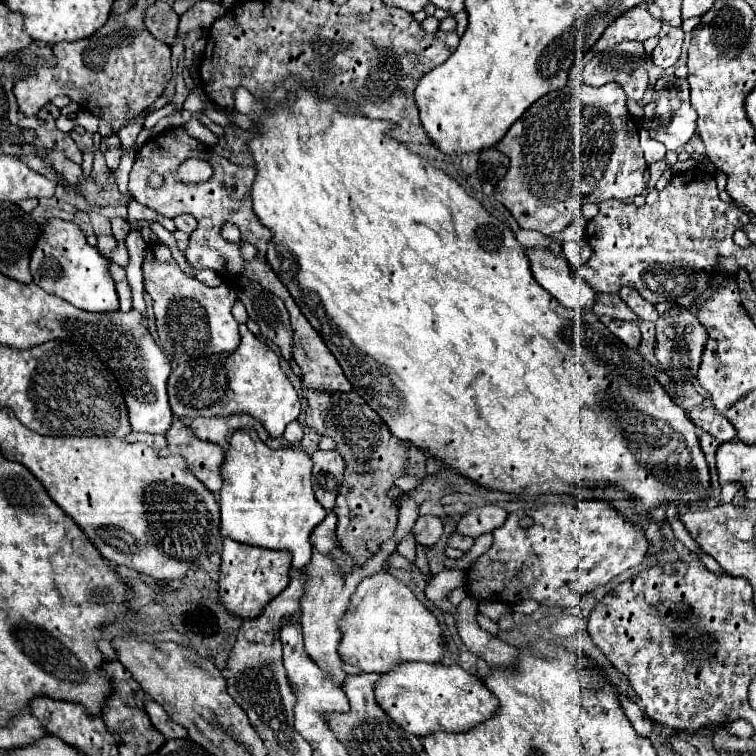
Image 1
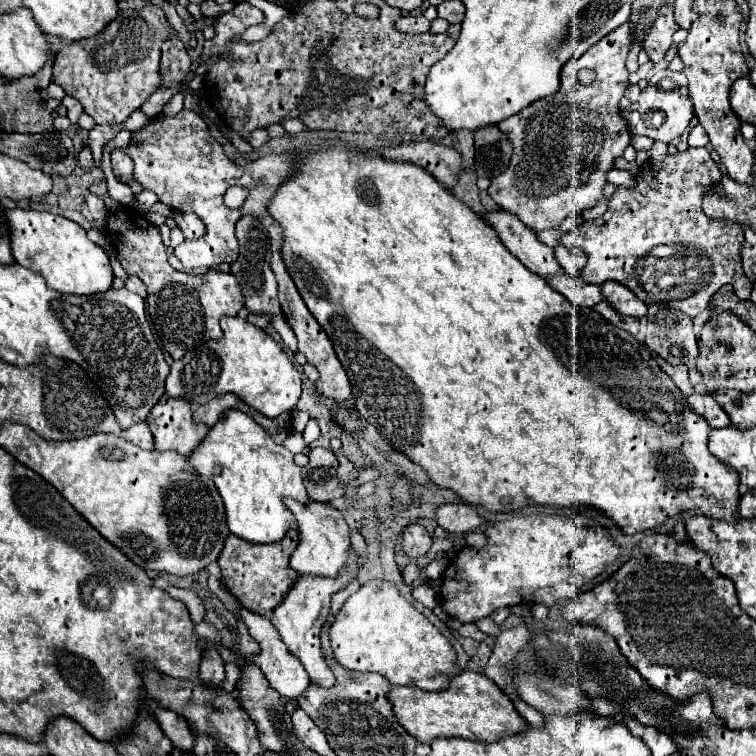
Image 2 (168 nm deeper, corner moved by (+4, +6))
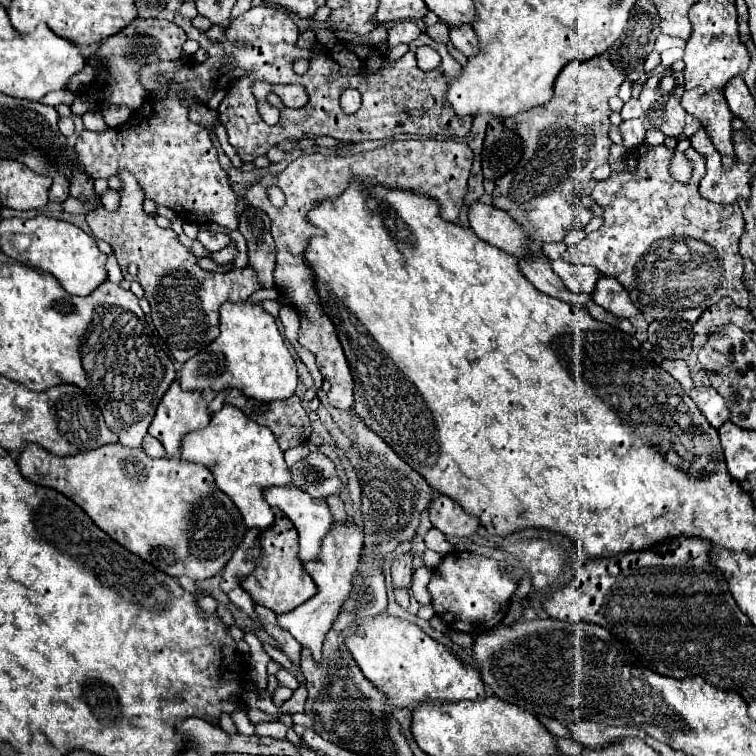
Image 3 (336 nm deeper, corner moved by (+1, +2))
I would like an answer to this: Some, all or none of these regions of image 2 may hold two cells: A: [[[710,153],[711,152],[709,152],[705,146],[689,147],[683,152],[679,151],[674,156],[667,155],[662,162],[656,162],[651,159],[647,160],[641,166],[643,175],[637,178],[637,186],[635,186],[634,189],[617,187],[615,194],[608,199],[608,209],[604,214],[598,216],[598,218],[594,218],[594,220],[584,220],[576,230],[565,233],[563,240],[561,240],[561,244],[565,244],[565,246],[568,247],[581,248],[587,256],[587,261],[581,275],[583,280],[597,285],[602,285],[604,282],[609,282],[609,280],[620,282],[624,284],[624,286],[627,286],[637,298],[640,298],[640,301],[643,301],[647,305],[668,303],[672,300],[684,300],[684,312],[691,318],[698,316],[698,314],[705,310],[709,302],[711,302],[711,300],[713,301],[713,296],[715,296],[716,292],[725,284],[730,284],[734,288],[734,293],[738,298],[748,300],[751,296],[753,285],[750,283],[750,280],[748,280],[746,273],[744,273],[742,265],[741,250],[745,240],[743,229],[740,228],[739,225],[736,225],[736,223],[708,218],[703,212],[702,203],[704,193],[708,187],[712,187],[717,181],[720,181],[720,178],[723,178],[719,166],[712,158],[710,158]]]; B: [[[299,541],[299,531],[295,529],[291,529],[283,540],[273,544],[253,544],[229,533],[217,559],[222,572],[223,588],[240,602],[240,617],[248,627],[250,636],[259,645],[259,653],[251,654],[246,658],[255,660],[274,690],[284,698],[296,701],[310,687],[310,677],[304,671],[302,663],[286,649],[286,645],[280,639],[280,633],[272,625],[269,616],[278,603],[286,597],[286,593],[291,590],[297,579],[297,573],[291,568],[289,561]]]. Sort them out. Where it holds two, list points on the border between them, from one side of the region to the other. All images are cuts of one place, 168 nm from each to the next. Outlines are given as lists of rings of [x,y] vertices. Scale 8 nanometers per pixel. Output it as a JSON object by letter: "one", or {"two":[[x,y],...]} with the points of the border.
{"A":"one","B":{"two":[[241,607],[243,606],[259,615],[268,617]]}}

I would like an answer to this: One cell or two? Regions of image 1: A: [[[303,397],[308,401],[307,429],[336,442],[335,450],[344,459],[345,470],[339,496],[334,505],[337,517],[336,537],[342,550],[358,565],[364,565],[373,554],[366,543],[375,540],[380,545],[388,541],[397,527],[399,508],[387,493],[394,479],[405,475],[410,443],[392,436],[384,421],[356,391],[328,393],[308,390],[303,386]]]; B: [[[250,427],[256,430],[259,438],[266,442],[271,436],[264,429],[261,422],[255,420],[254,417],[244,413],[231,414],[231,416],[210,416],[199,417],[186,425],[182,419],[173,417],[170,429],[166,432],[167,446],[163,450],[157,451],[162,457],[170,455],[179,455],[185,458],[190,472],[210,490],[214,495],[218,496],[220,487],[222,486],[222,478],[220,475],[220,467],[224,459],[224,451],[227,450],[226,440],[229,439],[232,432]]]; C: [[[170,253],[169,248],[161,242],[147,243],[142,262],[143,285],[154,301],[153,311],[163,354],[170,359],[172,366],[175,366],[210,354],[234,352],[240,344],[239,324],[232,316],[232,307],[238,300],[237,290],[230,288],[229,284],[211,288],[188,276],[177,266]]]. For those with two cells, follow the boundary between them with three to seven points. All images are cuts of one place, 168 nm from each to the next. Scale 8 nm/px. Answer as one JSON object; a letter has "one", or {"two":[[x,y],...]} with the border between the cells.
{"A":"one","B":{"two":[[189,425],[191,431],[197,437],[217,443],[224,450]]},"C":"one"}

